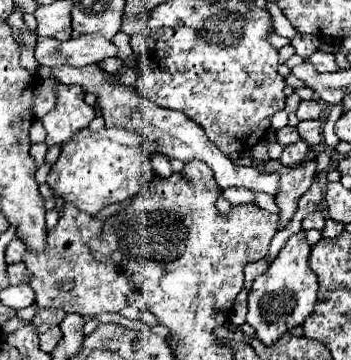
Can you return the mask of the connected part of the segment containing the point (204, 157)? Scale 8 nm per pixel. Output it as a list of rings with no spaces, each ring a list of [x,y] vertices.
[[[87,65],[81,69],[75,67],[57,67],[53,69],[53,75],[59,83],[77,83],[81,85],[85,91],[91,91],[99,97],[99,107],[103,111],[103,119],[105,119],[105,127],[125,127],[125,129],[133,129],[137,131],[141,137],[153,141],[159,149],[159,153],[167,155],[169,159],[179,159],[183,163],[191,161],[191,159],[199,159],[203,163],[207,163],[213,173],[215,173],[215,181],[219,183],[221,189],[229,189],[229,187],[243,187],[249,189],[253,193],[267,193],[267,195],[277,195],[279,191],[279,179],[277,173],[263,173],[255,167],[243,167],[243,165],[235,165],[231,159],[227,159],[205,135],[203,127],[199,123],[193,123],[193,119],[189,119],[185,113],[181,111],[173,111],[173,109],[165,109],[155,105],[153,101],[143,99],[133,87],[119,87],[113,85],[113,75],[105,73],[103,69],[99,69],[97,65]]]

